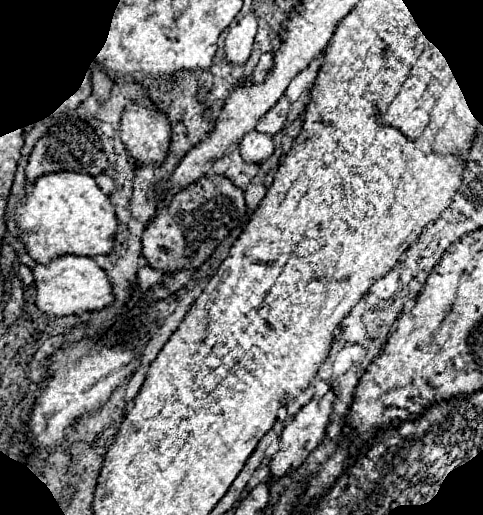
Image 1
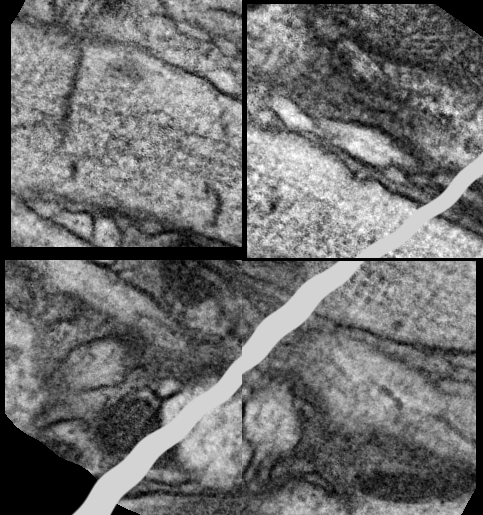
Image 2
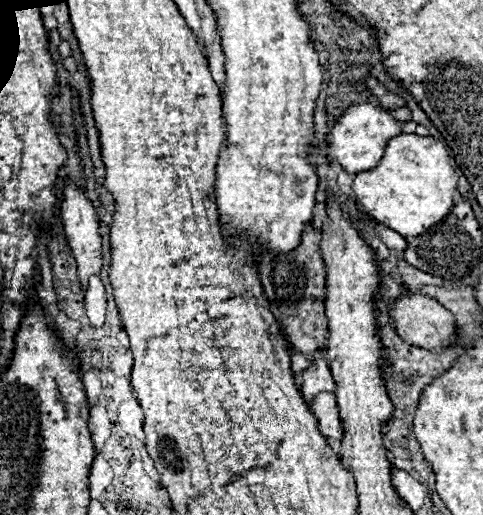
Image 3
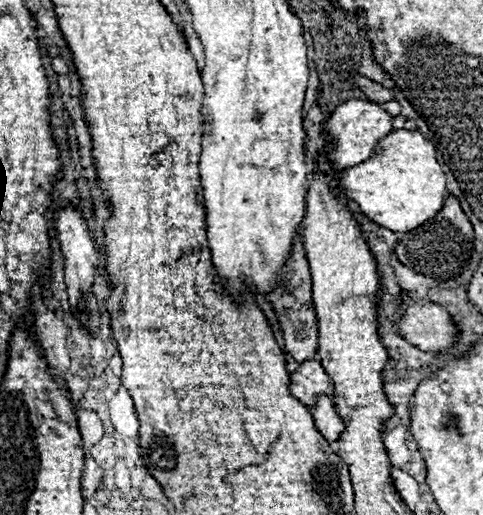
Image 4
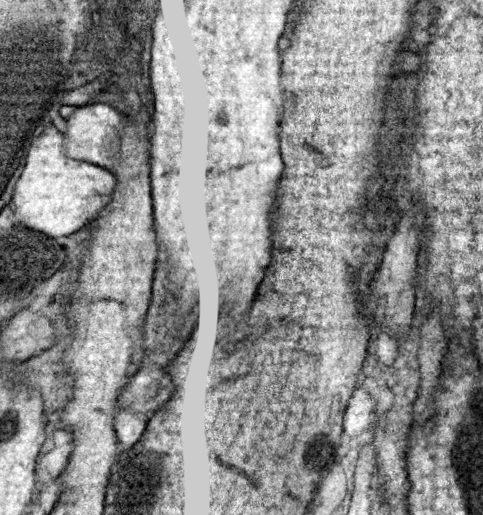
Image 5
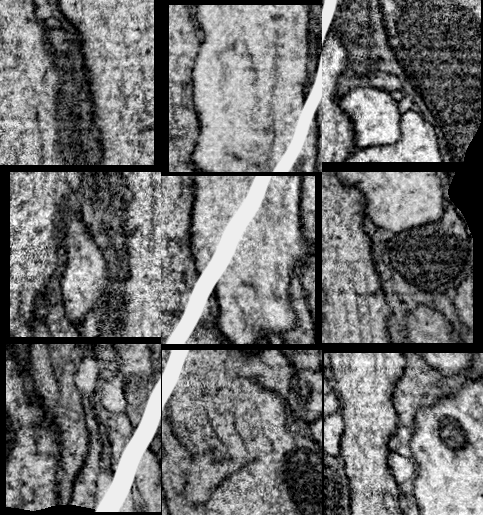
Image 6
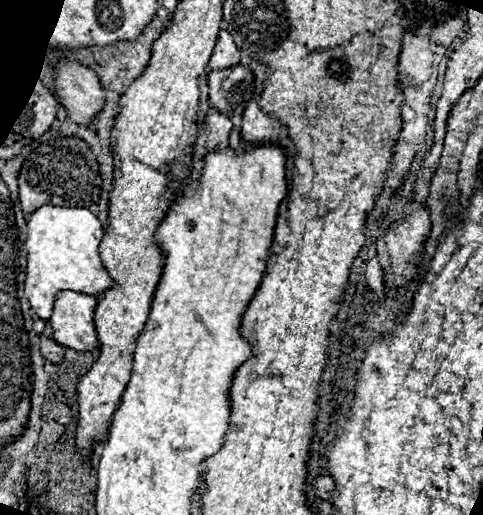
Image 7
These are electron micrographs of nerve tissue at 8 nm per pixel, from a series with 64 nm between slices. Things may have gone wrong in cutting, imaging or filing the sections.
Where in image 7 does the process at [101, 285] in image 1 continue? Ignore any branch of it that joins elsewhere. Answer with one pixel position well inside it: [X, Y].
[72, 319]

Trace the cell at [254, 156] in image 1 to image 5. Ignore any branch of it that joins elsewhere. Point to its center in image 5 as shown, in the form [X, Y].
[149, 389]

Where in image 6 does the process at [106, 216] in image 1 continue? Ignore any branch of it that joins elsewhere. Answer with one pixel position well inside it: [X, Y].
[403, 191]

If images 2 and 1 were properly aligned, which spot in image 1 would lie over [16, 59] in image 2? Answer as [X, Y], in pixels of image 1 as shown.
[447, 89]

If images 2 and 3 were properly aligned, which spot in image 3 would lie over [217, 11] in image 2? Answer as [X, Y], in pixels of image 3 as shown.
[69, 413]

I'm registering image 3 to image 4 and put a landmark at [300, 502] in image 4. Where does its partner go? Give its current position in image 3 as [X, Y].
[307, 504]

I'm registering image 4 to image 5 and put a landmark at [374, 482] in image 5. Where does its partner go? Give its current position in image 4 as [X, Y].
[113, 483]

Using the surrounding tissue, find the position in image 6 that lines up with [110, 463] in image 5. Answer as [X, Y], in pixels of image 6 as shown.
[343, 467]

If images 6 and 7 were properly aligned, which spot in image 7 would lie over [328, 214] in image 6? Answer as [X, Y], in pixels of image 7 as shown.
[144, 250]

